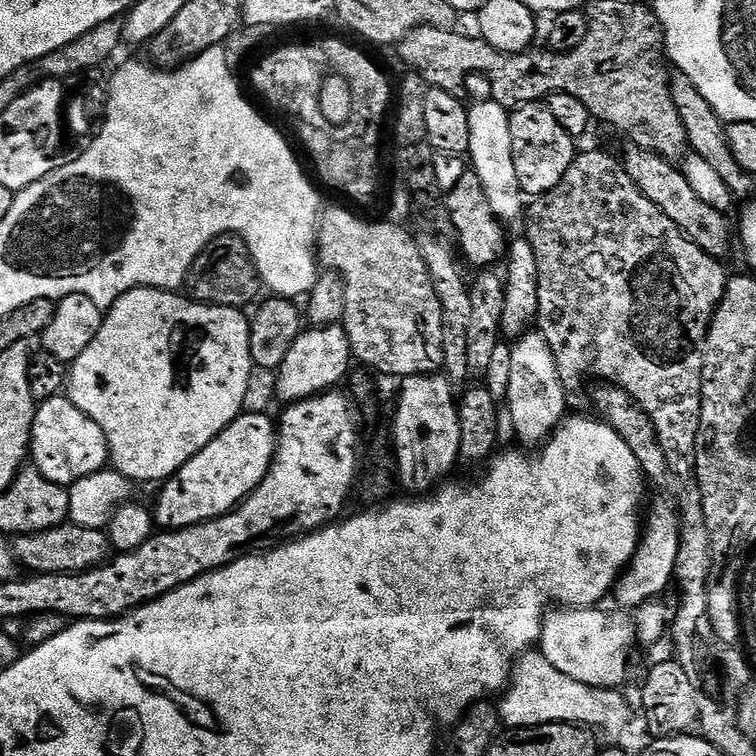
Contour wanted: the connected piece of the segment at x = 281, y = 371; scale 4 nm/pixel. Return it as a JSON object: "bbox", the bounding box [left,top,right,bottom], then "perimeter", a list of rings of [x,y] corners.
{"bbox":[275,324,354,405],"perimeter":[[[331,324],[325,328],[305,327],[300,336],[294,338],[294,346],[290,346],[282,366],[275,369],[277,401],[285,405],[296,404],[299,400],[335,389],[339,385],[336,383],[344,375],[344,379],[349,375],[353,367],[351,364],[354,364],[352,343],[340,324]]]}

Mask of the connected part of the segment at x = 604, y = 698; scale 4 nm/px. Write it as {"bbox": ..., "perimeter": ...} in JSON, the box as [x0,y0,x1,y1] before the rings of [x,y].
{"bbox":[498,650,632,736],"perimeter":[[[529,650],[512,669],[511,681],[498,704],[499,719],[508,730],[533,728],[539,724],[579,724],[616,736],[632,716],[624,694],[620,690],[591,688],[582,682],[574,682],[574,678],[566,678],[562,670],[554,670],[540,651]]]}

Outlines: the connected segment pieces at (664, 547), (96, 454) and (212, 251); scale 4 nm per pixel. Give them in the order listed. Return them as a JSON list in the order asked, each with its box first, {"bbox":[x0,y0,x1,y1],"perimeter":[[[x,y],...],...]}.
[{"bbox":[614,500,680,610],"perimeter":[[[656,500],[647,505],[646,519],[642,524],[640,545],[636,548],[634,558],[616,579],[614,597],[621,609],[635,610],[643,604],[660,598],[664,591],[671,589],[676,575],[678,546],[680,545],[680,517],[677,511],[664,500]]]},{"bbox":[30,395,109,486],"perimeter":[[[67,395],[41,400],[32,427],[30,460],[50,482],[70,486],[90,474],[105,471],[109,463],[106,434],[102,434],[102,426],[82,414]]]},{"bbox":[186,234,262,309],"perimeter":[[[231,234],[214,238],[202,250],[202,254],[194,258],[192,269],[188,271],[186,288],[197,304],[247,309],[247,304],[259,294],[260,288],[262,289],[262,281],[248,243],[242,236]]]}]

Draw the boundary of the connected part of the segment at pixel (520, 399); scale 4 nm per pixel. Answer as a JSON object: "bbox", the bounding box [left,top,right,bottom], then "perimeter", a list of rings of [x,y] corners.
{"bbox":[506,330,566,446],"perimeter":[[[529,330],[511,345],[510,390],[506,405],[514,418],[516,439],[521,445],[540,446],[560,427],[565,419],[564,399],[566,393],[556,369],[554,356],[546,338],[538,330]]]}

